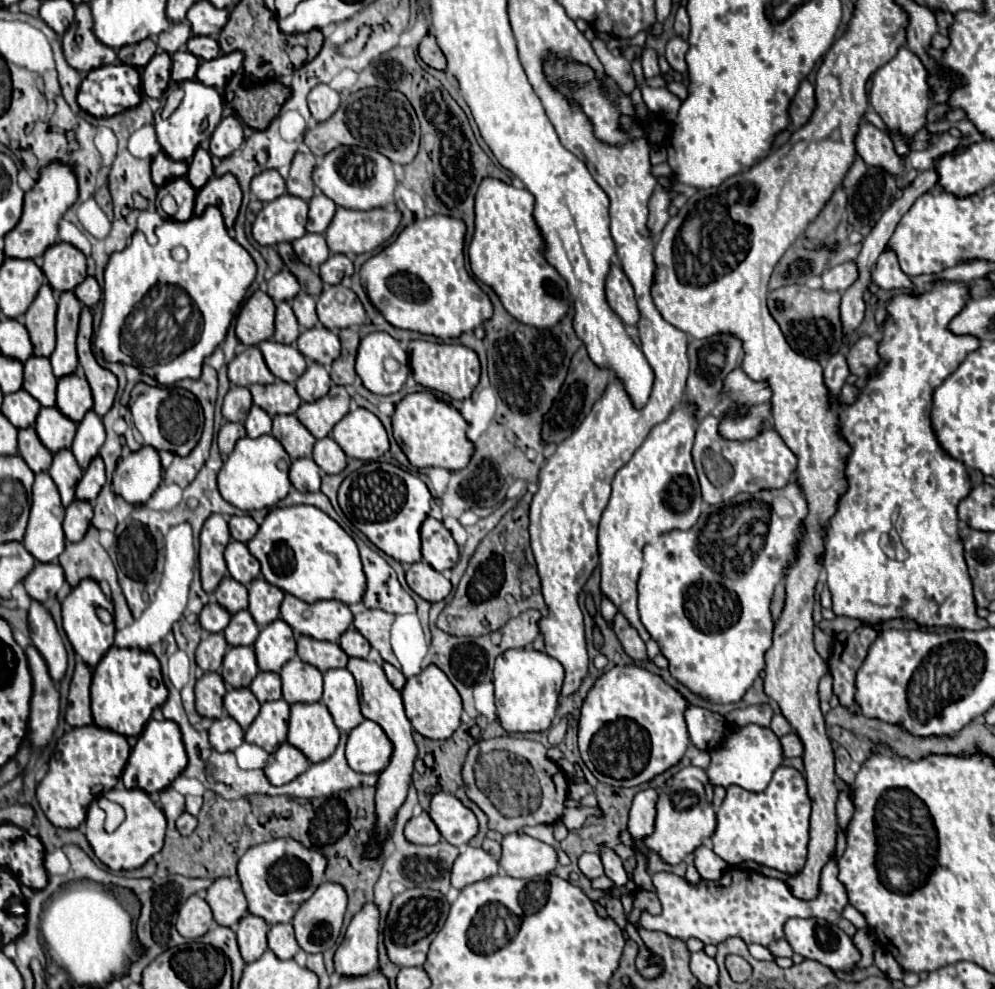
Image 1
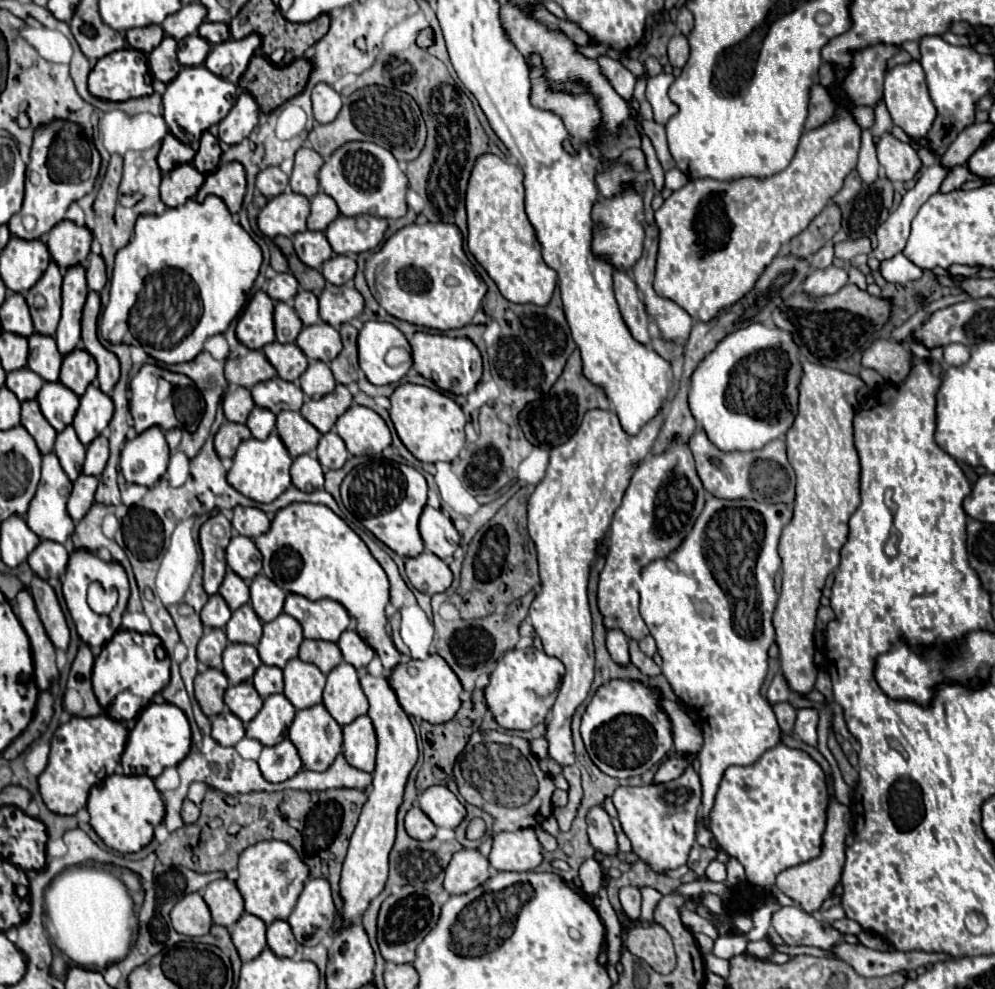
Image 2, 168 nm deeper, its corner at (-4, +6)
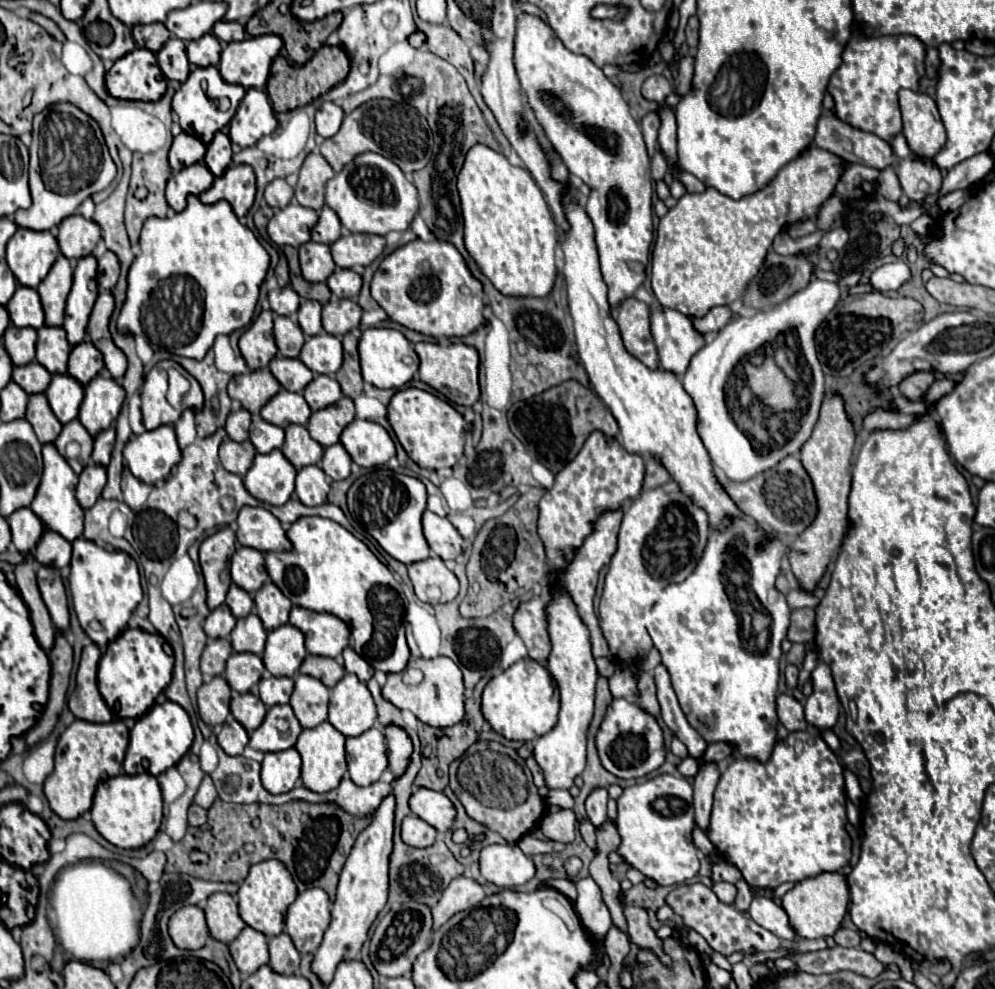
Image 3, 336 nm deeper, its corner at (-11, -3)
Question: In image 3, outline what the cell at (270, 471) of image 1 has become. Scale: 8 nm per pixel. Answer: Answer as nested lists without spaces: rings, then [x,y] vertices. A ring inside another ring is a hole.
[[[273,450],[269,454],[257,454],[253,466],[243,478],[245,488],[251,496],[261,502],[281,506],[285,504],[295,488],[295,468],[281,454],[281,450]]]

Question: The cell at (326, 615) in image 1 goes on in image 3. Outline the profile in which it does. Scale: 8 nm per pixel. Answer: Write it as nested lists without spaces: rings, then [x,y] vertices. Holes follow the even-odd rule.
[[[293,606],[289,624],[303,632],[309,654],[339,658],[349,646],[349,628],[333,614],[319,614],[301,606]]]

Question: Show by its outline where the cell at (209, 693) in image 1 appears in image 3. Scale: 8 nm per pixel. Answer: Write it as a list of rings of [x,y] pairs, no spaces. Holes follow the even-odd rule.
[[[223,676],[213,678],[209,684],[203,684],[197,692],[199,716],[209,726],[219,726],[229,714],[231,688]]]

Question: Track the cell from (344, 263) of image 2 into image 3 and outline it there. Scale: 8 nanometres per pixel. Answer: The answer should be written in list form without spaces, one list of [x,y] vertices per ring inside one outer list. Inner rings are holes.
[[[335,268],[335,272],[327,280],[327,286],[339,298],[353,298],[361,290],[361,276],[357,272],[353,272],[353,270]]]

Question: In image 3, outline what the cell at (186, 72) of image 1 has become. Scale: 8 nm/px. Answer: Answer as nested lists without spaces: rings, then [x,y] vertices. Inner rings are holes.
[[[205,34],[205,38],[187,44],[189,62],[201,68],[219,66],[219,54],[221,54],[221,42],[215,34]]]

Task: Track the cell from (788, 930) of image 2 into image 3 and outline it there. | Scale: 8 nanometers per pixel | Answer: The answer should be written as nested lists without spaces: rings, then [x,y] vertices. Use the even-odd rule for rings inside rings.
[[[755,896],[751,900],[749,916],[765,930],[777,934],[777,938],[781,938],[781,940],[797,940],[797,936],[793,934],[793,928],[789,926],[789,922],[785,918],[785,912],[771,898]]]

